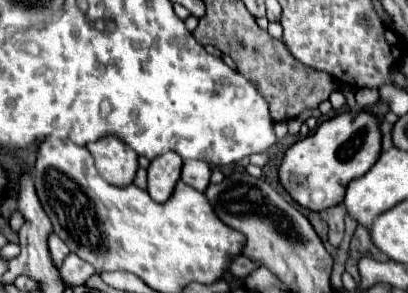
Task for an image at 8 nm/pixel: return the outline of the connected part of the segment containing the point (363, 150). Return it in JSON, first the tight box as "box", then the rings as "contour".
{"box":[279,112,381,212],"contour":[[[345,112],[325,120],[317,132],[295,142],[283,156],[279,180],[289,196],[307,210],[321,212],[343,202],[345,188],[353,178],[363,176],[379,158],[381,132],[377,118],[367,112]]]}

